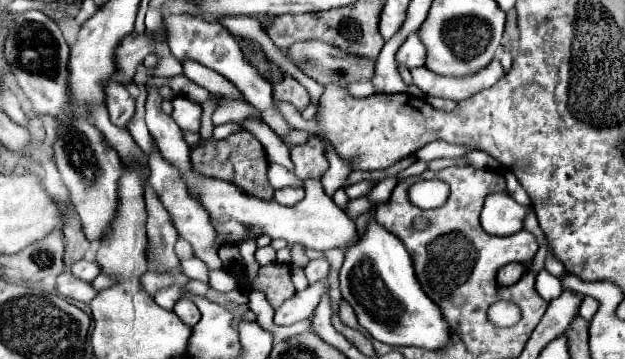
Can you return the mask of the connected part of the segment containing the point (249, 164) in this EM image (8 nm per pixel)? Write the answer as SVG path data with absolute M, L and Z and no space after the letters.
M235 132L231 136L216 142L207 142L205 145L194 148L191 152L193 170L207 178L217 178L235 184L245 194L251 194L261 200L271 200L275 190L267 184L267 156L263 146L255 136L249 136L249 132Z

